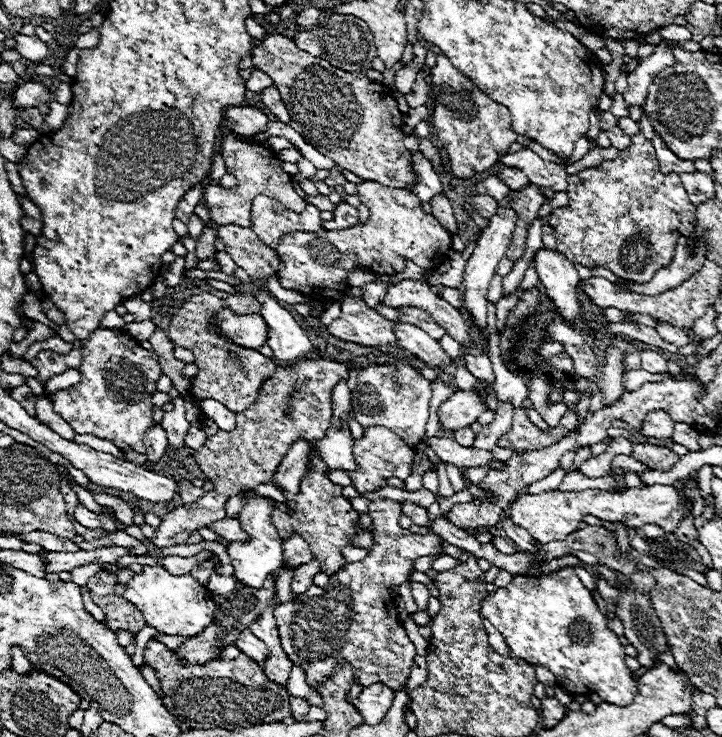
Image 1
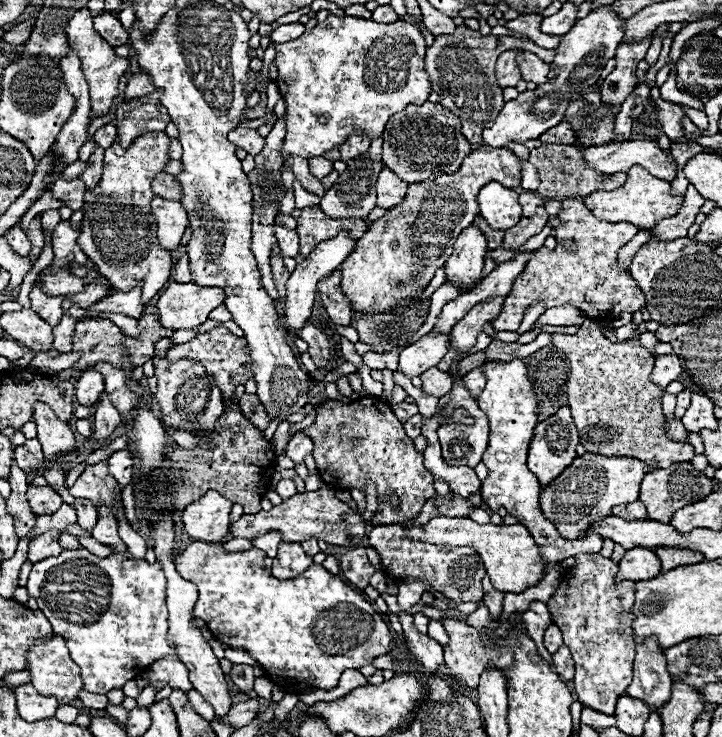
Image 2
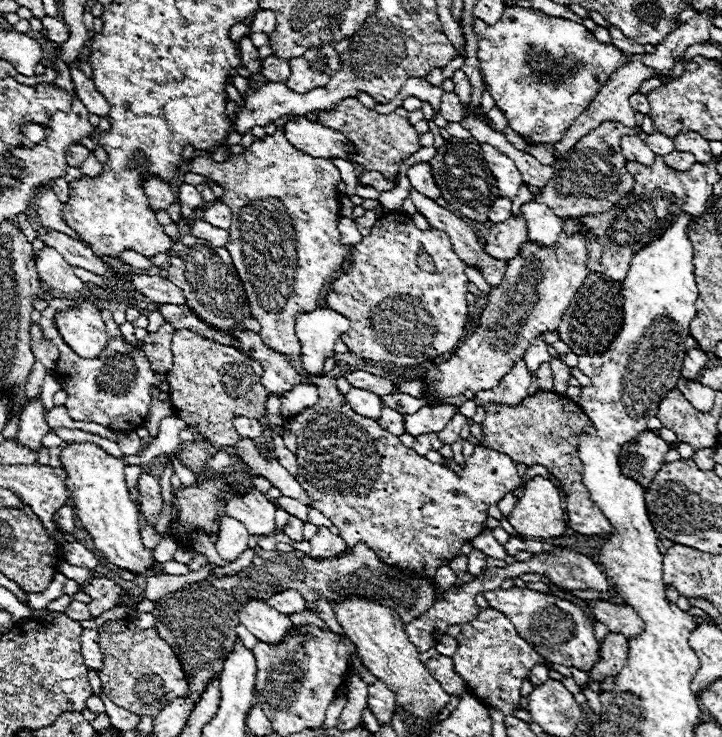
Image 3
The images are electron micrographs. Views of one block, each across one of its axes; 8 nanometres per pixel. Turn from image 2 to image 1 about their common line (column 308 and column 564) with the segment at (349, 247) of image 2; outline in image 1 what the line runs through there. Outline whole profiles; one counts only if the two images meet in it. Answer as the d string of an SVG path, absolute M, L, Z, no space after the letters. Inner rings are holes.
M542 248L534 256L534 268L540 278L540 284L544 286L546 294L554 300L554 304L560 308L562 316L568 320L580 316L576 290L580 276L574 264L568 258L564 258L562 252Z

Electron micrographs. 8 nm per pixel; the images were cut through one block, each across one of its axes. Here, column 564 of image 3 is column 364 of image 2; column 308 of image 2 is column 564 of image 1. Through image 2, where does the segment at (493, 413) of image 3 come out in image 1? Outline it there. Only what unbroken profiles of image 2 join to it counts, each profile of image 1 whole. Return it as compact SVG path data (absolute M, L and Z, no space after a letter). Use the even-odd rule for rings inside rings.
M516 408L514 410L514 420L512 428L500 438L500 448L510 448L510 450L536 450L536 448L548 448L562 440L570 430L564 428L562 424L554 428L540 430L526 418L526 408Z

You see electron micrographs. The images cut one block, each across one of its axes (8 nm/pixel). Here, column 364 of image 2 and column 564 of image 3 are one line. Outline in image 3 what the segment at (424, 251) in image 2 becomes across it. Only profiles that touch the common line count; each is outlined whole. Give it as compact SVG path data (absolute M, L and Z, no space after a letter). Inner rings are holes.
M562 232L554 248L540 248L532 240L524 242L518 256L508 262L502 284L492 288L478 330L452 354L452 358L424 374L426 398L462 406L462 402L472 400L476 392L496 388L496 384L500 384L512 370L514 362L524 356L528 344L536 336L548 330L558 330L570 300L588 276L586 260L586 240L580 232L572 236Z

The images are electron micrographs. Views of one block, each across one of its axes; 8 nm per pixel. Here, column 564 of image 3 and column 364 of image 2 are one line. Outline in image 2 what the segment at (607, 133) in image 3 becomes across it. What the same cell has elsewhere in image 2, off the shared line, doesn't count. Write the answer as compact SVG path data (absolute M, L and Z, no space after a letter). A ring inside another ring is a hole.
M368 152L360 154L358 158L352 158L346 162L346 172L338 176L334 186L322 196L320 208L330 218L366 218L370 210L376 208L376 180L382 172L384 164L372 158Z

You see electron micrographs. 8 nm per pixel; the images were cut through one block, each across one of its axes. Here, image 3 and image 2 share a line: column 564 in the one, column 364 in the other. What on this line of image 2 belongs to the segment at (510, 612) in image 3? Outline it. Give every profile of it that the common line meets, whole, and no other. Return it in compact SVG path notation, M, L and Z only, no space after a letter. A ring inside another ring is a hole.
M190 542L184 552L172 560L178 574L198 586L194 618L204 620L218 642L250 652L274 684L294 694L304 690L332 690L338 686L342 672L358 670L392 650L394 638L382 620L382 614L378 614L372 604L354 592L340 576L332 576L320 564L312 564L294 580L278 580L264 566L264 558L266 554L256 548L226 554L222 544Z

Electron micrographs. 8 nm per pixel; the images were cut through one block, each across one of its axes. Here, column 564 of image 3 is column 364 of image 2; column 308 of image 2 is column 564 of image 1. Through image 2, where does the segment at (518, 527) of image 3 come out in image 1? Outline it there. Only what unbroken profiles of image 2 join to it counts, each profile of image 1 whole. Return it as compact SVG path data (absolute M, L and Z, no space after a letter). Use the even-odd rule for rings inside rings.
M654 484L650 488L630 488L624 494L612 494L606 490L584 490L584 492L542 492L542 494L522 494L518 496L510 506L510 516L516 526L522 526L528 530L532 538L536 538L540 544L546 544L550 540L564 540L568 534L578 530L578 522L582 522L582 516L592 514L600 520L622 520L630 528L644 528L646 524L660 526L666 536L674 534L680 520L686 514L692 514L692 502L686 500L686 504L680 502L680 492L674 486L662 486Z

